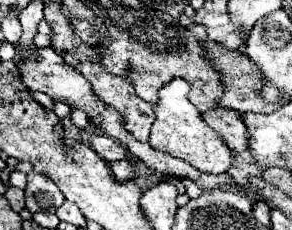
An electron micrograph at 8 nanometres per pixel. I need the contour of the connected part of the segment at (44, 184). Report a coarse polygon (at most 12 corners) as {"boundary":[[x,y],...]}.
{"boundary":[[29,172],[25,202],[31,214],[55,214],[65,202],[49,176]]}

